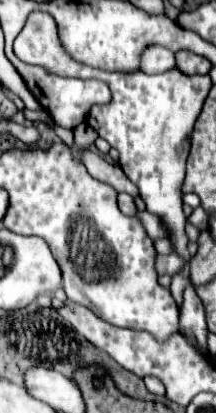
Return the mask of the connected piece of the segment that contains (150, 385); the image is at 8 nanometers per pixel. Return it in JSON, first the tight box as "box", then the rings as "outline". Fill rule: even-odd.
{"box":[143,376,165,396],"outline":[[[147,376],[147,378],[143,378],[143,380],[145,380],[145,386],[147,386],[147,390],[149,390],[151,394],[155,394],[155,396],[165,396],[165,388],[163,388],[163,382],[161,382],[159,378]]]}

